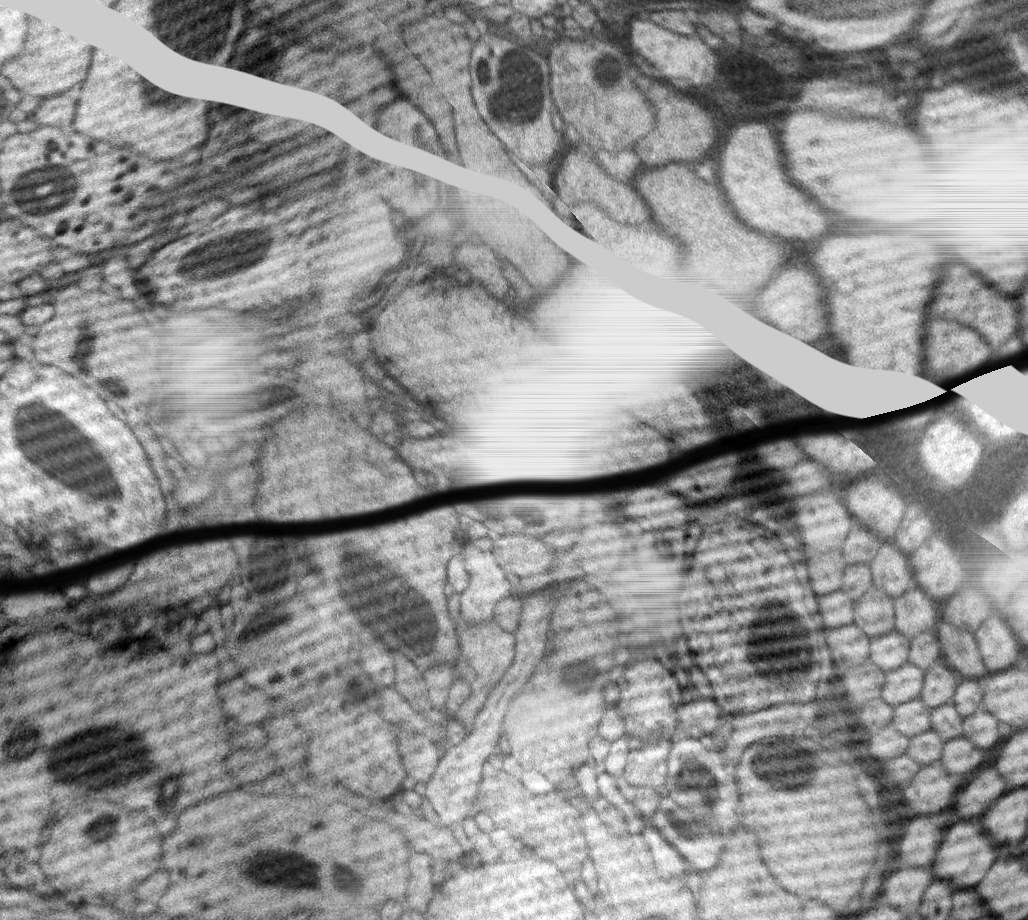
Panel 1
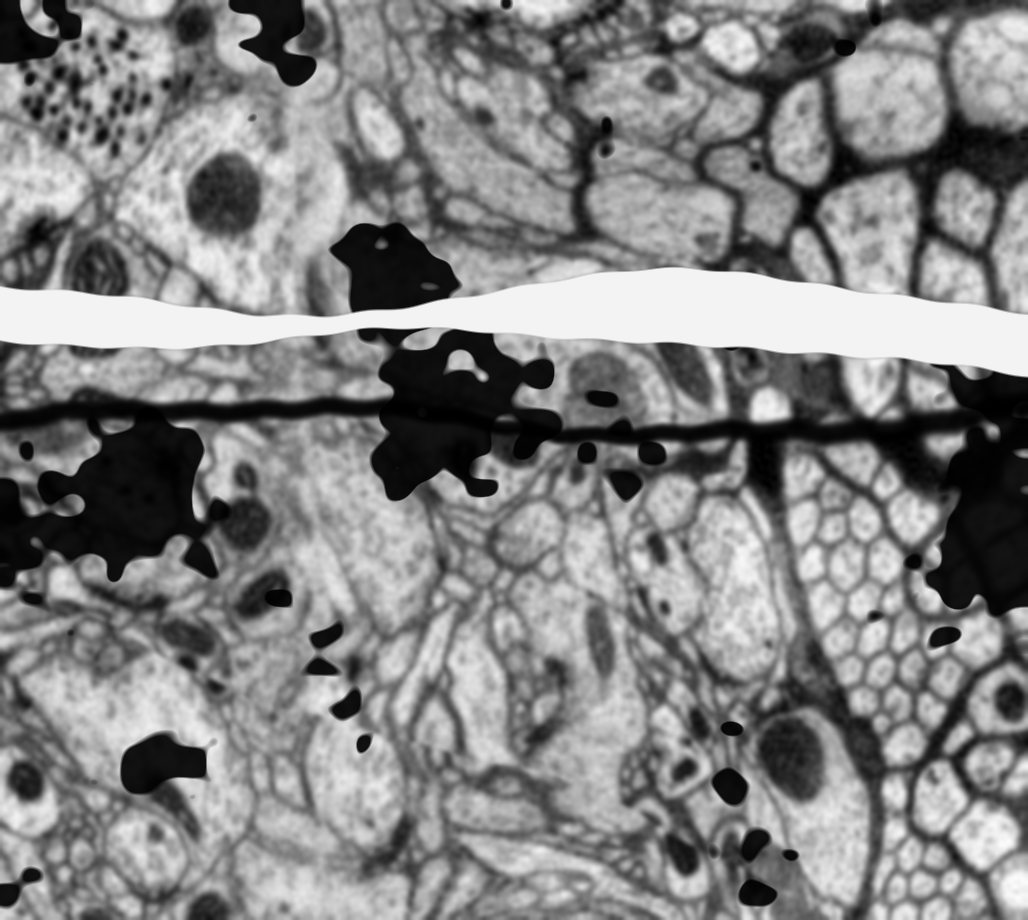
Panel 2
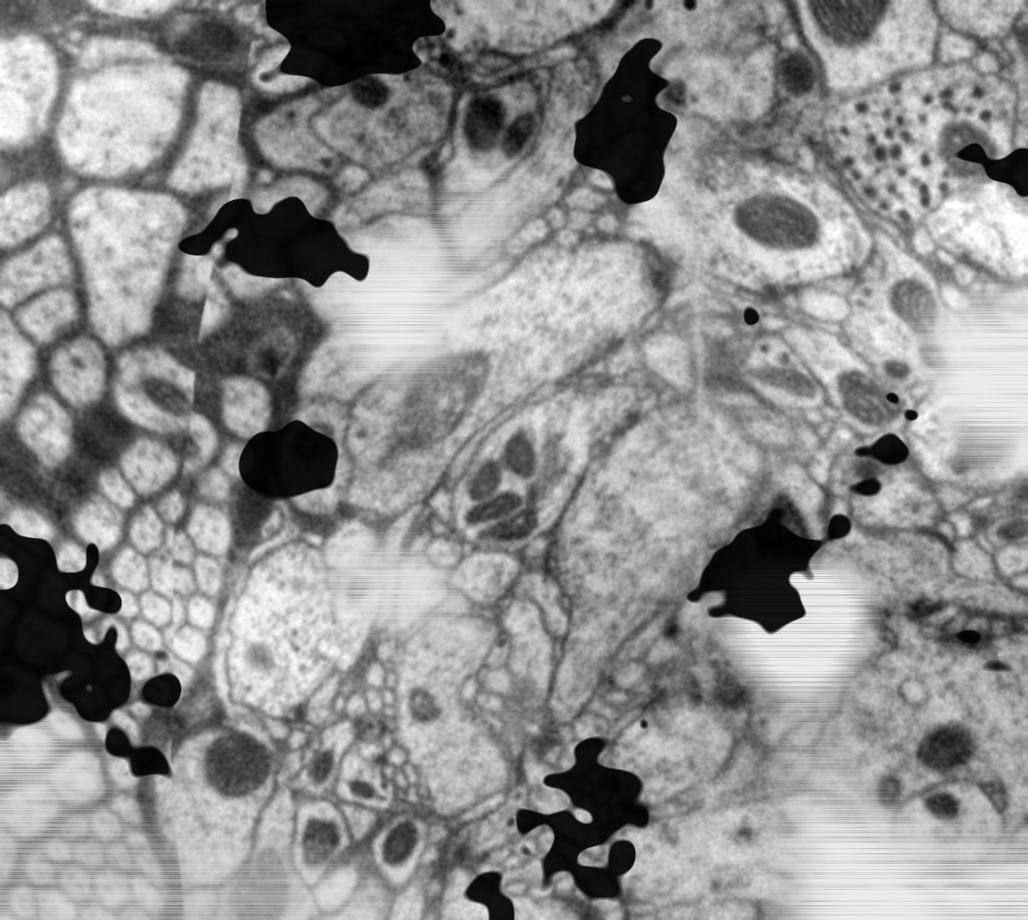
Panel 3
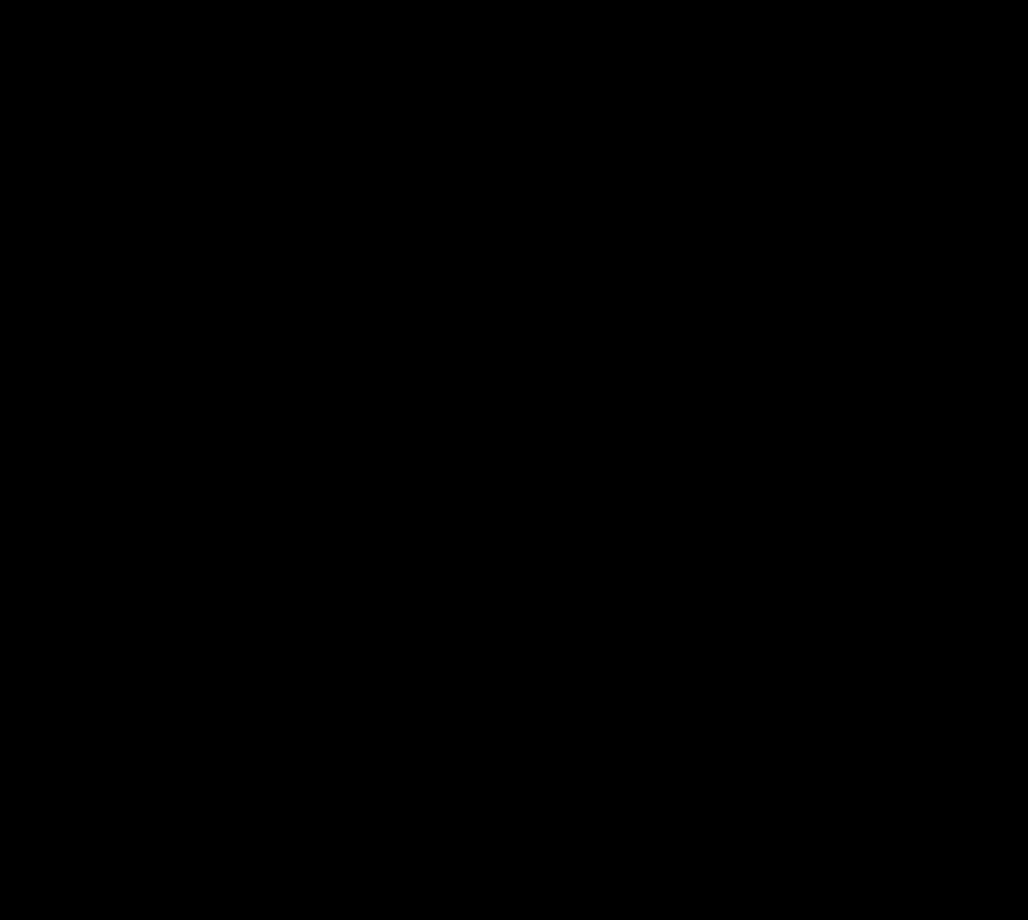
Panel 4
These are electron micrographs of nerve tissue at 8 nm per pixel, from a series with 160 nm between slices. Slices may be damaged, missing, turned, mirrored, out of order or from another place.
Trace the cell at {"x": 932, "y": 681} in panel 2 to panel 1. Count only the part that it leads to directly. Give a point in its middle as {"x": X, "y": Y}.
{"x": 983, "y": 730}

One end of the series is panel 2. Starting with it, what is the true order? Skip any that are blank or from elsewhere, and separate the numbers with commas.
2, 3, 1

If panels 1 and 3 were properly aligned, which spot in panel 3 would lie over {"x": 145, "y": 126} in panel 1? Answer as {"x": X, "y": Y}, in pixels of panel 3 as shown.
{"x": 869, "y": 75}

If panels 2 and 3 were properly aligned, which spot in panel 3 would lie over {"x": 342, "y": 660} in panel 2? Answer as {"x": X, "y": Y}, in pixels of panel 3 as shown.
{"x": 666, "y": 646}

